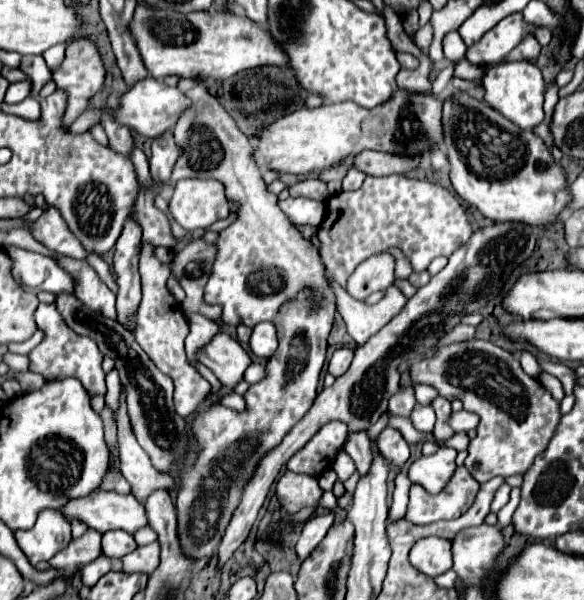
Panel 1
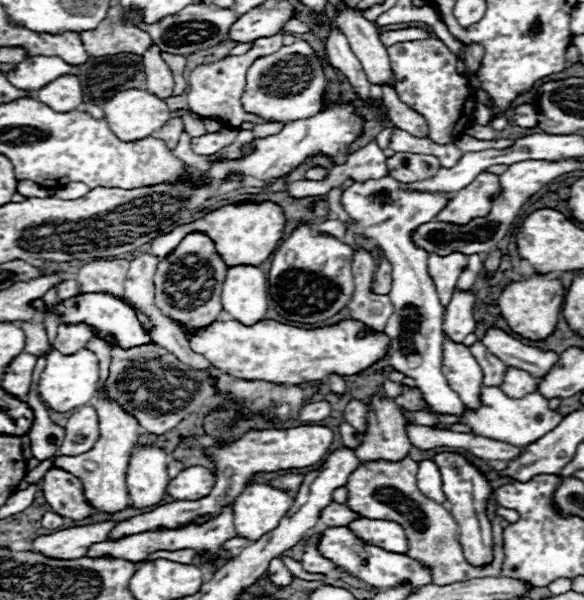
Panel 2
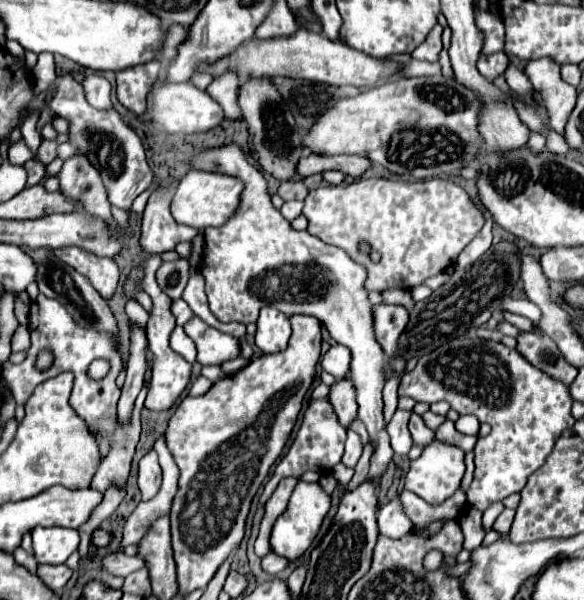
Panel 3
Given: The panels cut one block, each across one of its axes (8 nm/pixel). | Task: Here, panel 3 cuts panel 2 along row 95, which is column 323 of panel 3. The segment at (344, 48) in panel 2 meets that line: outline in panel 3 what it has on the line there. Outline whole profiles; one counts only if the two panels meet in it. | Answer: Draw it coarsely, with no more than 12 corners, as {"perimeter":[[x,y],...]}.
{"perimeter":[[332,346],[322,356],[322,368],[336,380],[348,376],[350,350]]}

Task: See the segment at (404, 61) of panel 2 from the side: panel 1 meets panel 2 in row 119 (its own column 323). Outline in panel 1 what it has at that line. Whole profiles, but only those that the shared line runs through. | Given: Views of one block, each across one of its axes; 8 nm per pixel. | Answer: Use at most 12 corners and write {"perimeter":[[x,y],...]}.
{"perimeter":[[324,424],[286,464],[320,476],[346,440],[346,424]]}

